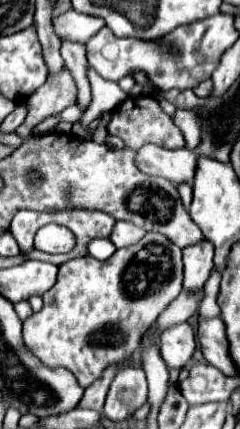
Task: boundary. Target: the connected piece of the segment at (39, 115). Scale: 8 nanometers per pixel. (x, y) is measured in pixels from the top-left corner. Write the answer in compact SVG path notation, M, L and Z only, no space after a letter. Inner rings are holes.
M62 70L56 76L48 76L46 84L34 92L34 96L28 96L24 104L28 106L28 116L24 124L16 128L16 134L22 138L28 138L32 134L32 128L44 120L46 116L58 114L64 108L72 106L76 102L76 84L68 70Z

